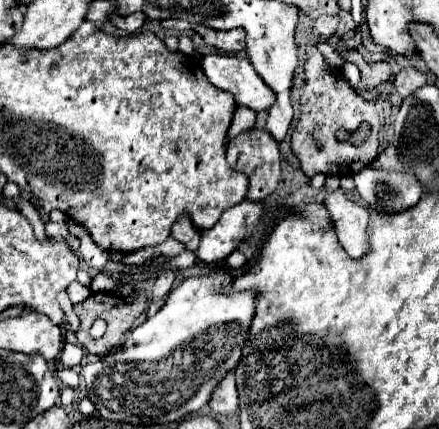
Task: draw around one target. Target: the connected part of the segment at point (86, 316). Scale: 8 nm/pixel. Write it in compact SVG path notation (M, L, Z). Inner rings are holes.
M137 290L135 300L131 300L131 302L127 302L127 300L123 300L121 296L115 296L115 294L111 294L111 292L91 294L85 302L73 306L75 314L77 314L79 320L81 320L81 328L77 330L77 340L87 348L87 352L91 352L91 354L95 354L95 356L107 356L107 354L111 354L111 352L121 344L123 336L127 334L127 330L131 330L131 326L135 324L135 320L137 320L141 314L147 312L147 306L149 306L149 298L145 296L143 290ZM97 318L103 318L103 320L107 322L107 332L105 332L105 336L101 336L101 338L95 340L95 338L89 336L89 326L91 326Z

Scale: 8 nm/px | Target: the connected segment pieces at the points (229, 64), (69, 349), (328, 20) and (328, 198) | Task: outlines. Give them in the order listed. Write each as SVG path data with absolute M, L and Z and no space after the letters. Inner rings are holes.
M209 54L203 58L201 68L207 80L219 90L233 94L239 106L247 106L259 112L267 110L271 102L275 102L275 94L271 92L271 88L263 84L251 62L243 56Z
M65 344L63 352L61 352L59 362L61 362L61 366L65 366L65 368L73 368L73 366L81 364L83 355L84 351L81 346L75 344Z
M319 16L319 18L315 20L315 24L313 24L313 36L315 36L319 42L329 40L329 38L335 34L335 30L337 30L339 20L341 20L339 16Z
M327 176L323 204L335 222L337 238L343 250L351 258L361 258L367 252L365 230L369 222L369 210L347 198L339 186L339 176Z

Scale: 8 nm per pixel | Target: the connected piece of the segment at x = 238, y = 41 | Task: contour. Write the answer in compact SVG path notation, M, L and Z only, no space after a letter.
M191 26L197 34L203 36L205 44L219 48L221 52L241 52L247 44L247 32L245 30L229 30L229 32L217 32L217 30L207 30L205 26Z

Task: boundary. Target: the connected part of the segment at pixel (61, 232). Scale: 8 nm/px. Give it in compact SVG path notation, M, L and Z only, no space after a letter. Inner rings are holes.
M47 222L45 224L45 232L47 232L47 236L49 238L55 238L55 240L65 240L67 238L67 226L65 226L65 222Z

